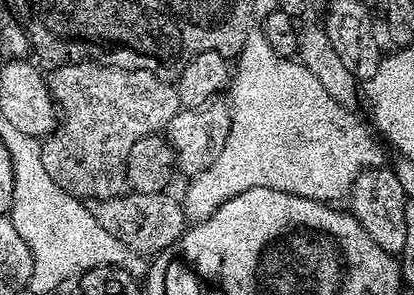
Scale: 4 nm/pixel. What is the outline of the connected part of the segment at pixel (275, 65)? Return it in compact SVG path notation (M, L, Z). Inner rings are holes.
M252 33L248 36L248 43L240 52L238 58L234 63L234 74L230 79L230 92L232 91L232 99L230 98L230 110L232 113L232 124L230 125L230 137L226 137L226 145L222 149L222 153L218 153L218 161L214 161L212 167L207 167L199 175L191 180L192 183L188 187L188 192L182 195L182 204L185 217L193 224L201 223L204 219L209 219L215 211L220 208L223 203L230 201L230 197L238 197L238 193L242 193L246 189L278 189L282 193L294 193L294 197L306 197L313 199L319 203L335 204L336 199L340 199L349 194L354 185L354 181L362 169L367 168L369 165L375 164L376 158L380 155L380 147L376 144L376 139L351 115L352 111L347 106L340 106L330 95L326 93L322 85L318 83L318 78L314 77L310 70L303 66L295 58L284 58L279 56L278 53L270 47L270 42L262 33Z

